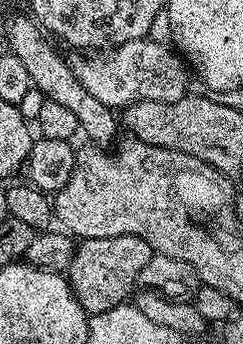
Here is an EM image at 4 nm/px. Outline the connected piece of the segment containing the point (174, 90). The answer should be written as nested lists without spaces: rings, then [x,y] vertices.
[[[134,39],[133,41],[125,41],[125,45],[108,50],[106,53],[95,53],[90,57],[79,57],[79,60],[74,60],[73,66],[75,68],[75,76],[77,81],[81,81],[81,85],[85,85],[85,89],[89,89],[89,93],[93,93],[93,97],[97,97],[101,101],[105,101],[105,105],[109,105],[113,109],[122,109],[133,105],[137,101],[165,101],[172,103],[178,99],[182,99],[184,95],[188,94],[189,87],[187,87],[187,75],[189,76],[189,67],[186,62],[172,48],[165,44],[155,44],[150,39]]]

